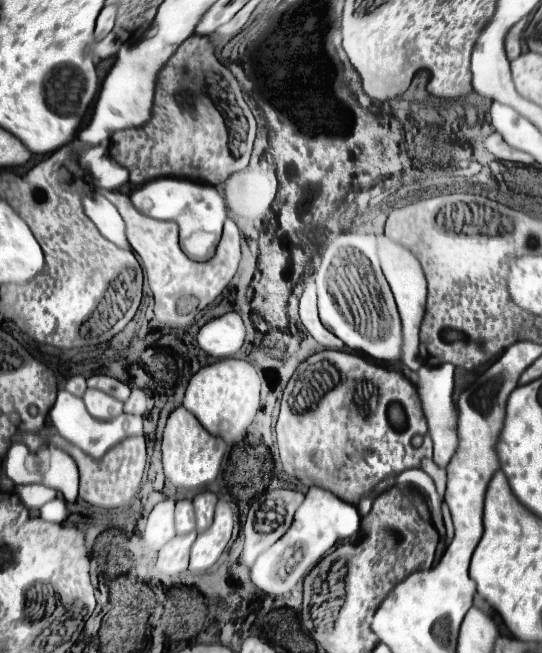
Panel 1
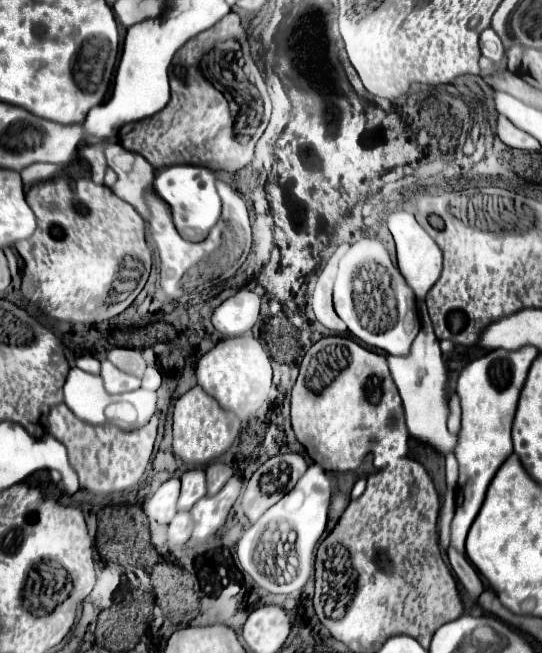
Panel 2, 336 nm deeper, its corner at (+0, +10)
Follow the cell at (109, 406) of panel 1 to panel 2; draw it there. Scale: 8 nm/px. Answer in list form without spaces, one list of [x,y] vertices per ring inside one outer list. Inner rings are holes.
[[[108,360],[102,362],[102,372],[100,372],[102,380],[104,380],[104,388],[108,390],[108,394],[120,394],[120,392],[130,392],[136,390],[140,386],[140,378],[126,374],[122,370],[118,370],[114,364],[110,364]]]

